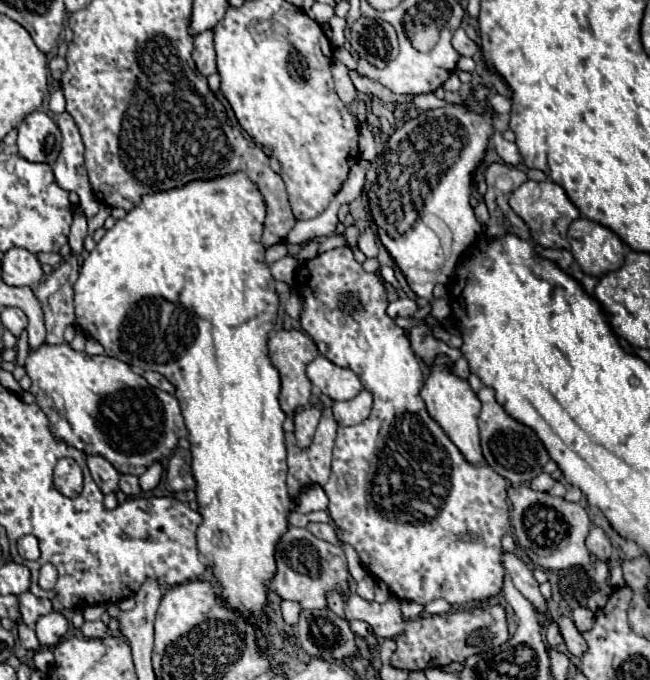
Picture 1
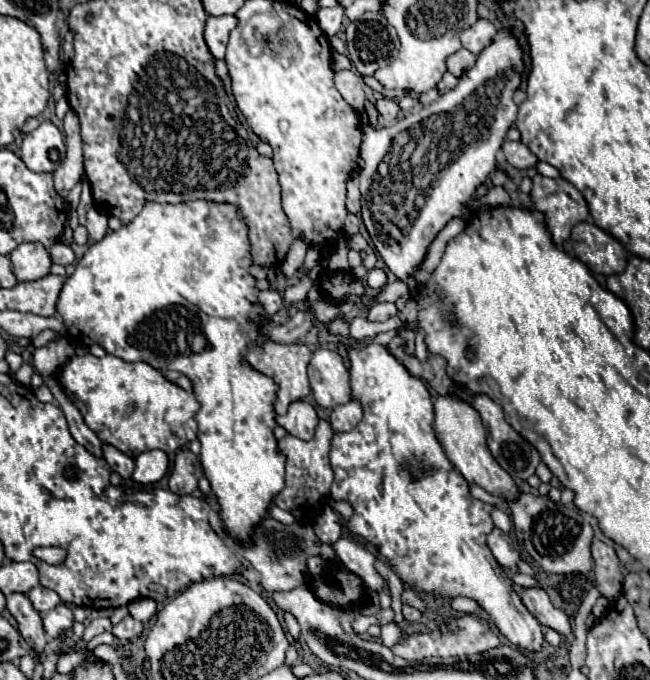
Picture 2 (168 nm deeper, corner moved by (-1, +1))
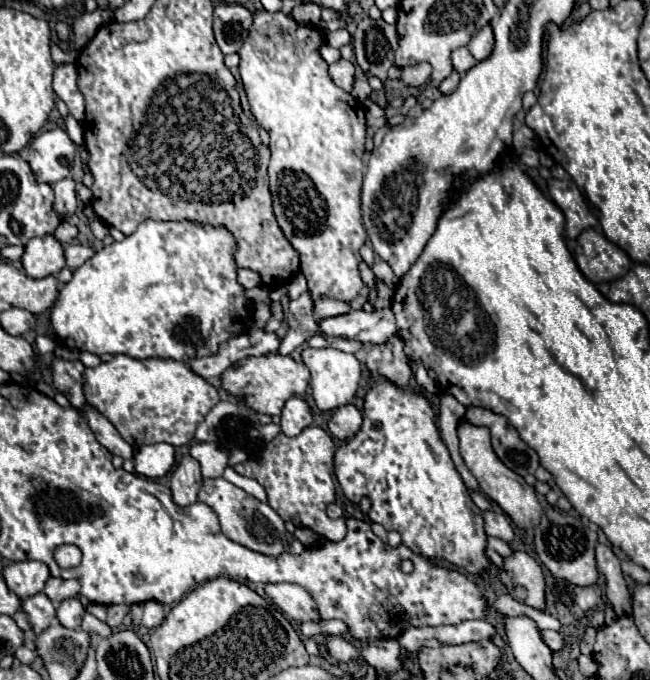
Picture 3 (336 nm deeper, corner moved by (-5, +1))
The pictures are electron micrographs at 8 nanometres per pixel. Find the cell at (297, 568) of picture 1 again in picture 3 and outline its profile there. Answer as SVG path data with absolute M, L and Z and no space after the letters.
M225 478L203 480L199 500L209 504L215 510L215 514L219 516L223 534L229 540L233 540L249 550L257 550L259 554L269 554L271 558L277 558L277 554L289 552L289 544L295 540L295 536L291 532L287 532L281 516L269 504L259 502L257 498L253 498L251 494L233 486Z

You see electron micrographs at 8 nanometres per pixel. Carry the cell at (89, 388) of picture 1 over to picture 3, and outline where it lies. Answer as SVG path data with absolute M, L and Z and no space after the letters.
M115 354L109 362L85 368L83 390L87 404L99 410L133 448L157 442L167 442L175 448L191 444L195 428L219 402L219 392L185 368L183 362L159 358L133 360L125 354Z

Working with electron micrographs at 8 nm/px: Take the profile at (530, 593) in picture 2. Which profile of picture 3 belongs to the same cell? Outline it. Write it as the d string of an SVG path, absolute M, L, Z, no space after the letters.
M513 552L505 558L501 582L507 586L509 596L521 604L545 610L545 580L541 566L525 552Z

